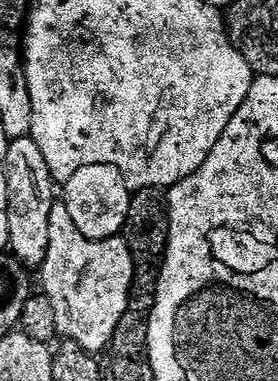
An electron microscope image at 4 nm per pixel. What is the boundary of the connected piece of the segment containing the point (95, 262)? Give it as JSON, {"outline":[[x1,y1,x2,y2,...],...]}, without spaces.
{"outline":[[57,201,49,209,49,228,47,229,47,251,45,260,39,268,43,294,51,301,55,309,55,325,58,336,68,342,77,343,84,351,90,353,104,352,113,339,115,329,121,324,121,318,129,311,129,297,135,274,133,251,124,238,88,239,75,229,71,213,67,213,64,202]]}

